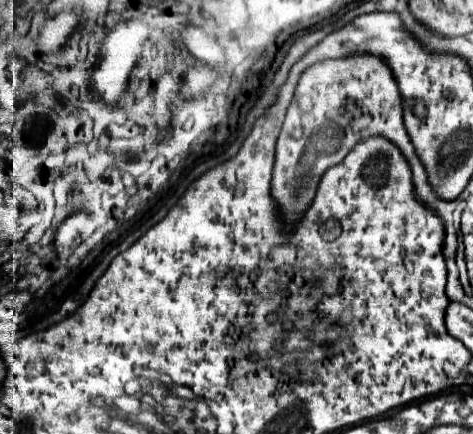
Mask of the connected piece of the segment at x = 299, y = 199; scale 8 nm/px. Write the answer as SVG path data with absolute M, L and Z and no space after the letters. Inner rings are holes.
M358 54L342 60L318 62L300 76L294 100L288 108L282 132L276 142L276 162L272 174L272 198L280 208L286 232L290 232L294 224L300 218L304 218L304 212L312 206L322 174L328 168L340 164L344 156L354 148L354 144L358 144L368 136L384 136L386 140L396 144L402 156L408 160L408 166L412 168L412 184L416 188L416 200L420 200L420 204L428 204L428 208L432 208L438 216L452 216L456 202L448 204L436 198L424 176L426 172L420 160L416 160L416 152L412 148L410 138L402 136L404 122L400 116L400 108L384 106L384 116L380 116L380 75L381 80L386 80L386 83L396 83L390 68L382 58ZM348 102L354 104L354 110L348 110ZM360 114L372 116L372 122L366 126L368 132L352 130L352 122ZM286 196L288 196L288 208L286 208Z

